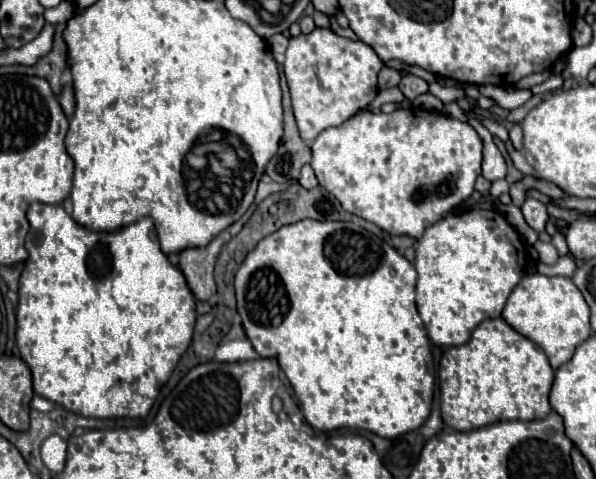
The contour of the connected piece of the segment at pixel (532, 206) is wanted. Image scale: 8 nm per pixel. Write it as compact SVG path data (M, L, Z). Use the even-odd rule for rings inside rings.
M531 197L525 199L525 203L521 205L521 213L523 213L523 217L531 229L535 229L537 233L545 231L545 223L547 223L549 215L547 215L547 209L541 201L531 199Z

